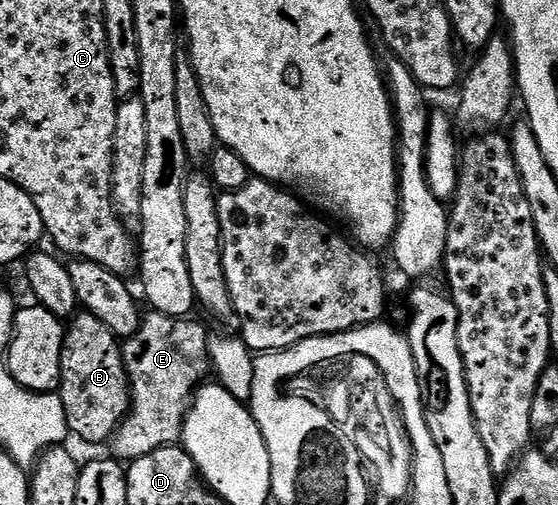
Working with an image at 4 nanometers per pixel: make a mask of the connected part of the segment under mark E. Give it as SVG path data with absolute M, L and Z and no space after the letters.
M149 311L142 316L139 331L135 331L135 335L124 342L125 370L129 376L129 392L133 394L133 403L129 407L128 415L111 438L112 456L116 460L132 463L143 459L143 455L151 455L156 449L166 449L182 440L189 406L197 390L208 378L205 376L210 376L211 373L210 330L205 330L199 322L193 320Z

